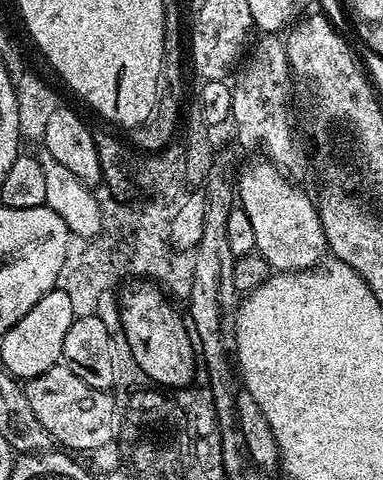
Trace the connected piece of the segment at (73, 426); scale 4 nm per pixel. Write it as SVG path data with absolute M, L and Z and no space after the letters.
M63 364L55 365L42 375L28 379L24 387L31 412L35 412L35 420L39 420L39 424L47 428L50 439L58 447L69 452L101 450L108 442L110 445L116 439L119 407L114 395L107 390L91 388L91 384L79 380L79 376L71 372L71 368Z

